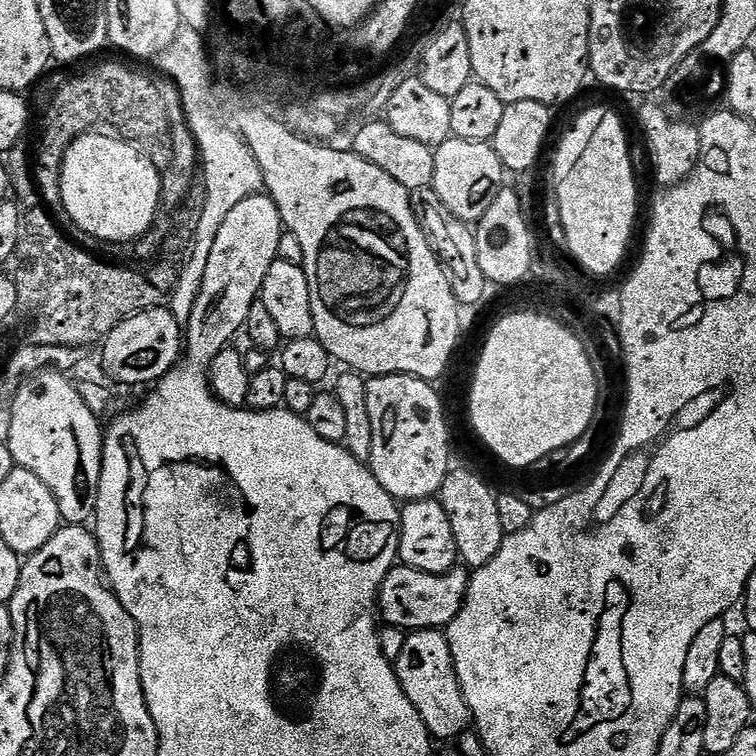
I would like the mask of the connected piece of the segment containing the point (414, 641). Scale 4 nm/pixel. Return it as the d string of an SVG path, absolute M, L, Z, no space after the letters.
M417 628L409 631L406 646L402 646L402 654L398 654L394 667L402 690L406 690L406 698L410 698L414 710L418 710L418 718L422 718L429 736L437 741L455 741L472 724L472 711L464 701L462 686L454 670L450 642L441 629Z

